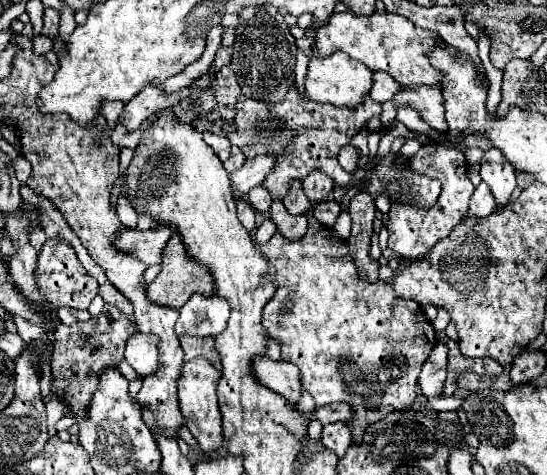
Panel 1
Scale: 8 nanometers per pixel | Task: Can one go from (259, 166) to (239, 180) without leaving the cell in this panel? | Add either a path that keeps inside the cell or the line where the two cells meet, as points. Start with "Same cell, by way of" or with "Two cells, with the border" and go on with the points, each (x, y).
Same cell, by way of (249, 173)

